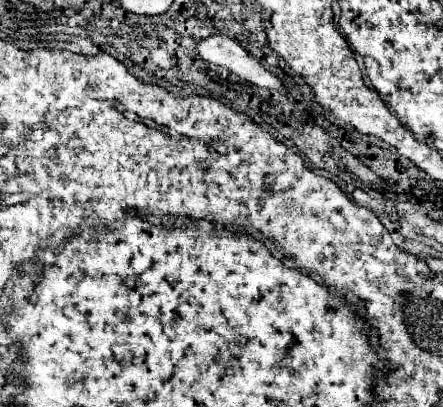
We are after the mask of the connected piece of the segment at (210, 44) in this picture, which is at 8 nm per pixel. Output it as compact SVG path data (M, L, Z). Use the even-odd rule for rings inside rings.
M210 35L206 39L196 41L196 53L200 59L222 65L234 75L240 77L240 81L266 87L266 89L276 89L286 93L284 85L276 75L266 71L254 57L250 57L234 39L226 35Z

